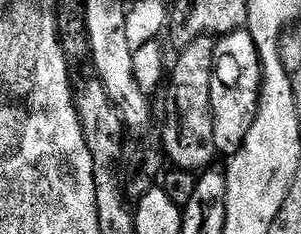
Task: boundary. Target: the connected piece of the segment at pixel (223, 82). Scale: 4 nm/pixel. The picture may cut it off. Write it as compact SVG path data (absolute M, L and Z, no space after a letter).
M248 32L242 34L247 48L239 51L239 59L231 60L228 55L221 53L217 57L217 69L212 70L213 82L209 87L209 106L213 108L213 122L215 123L215 143L218 154L232 159L241 152L249 134L253 132L253 123L257 119L257 112L261 107L261 85L263 82L263 66L260 51L253 43L253 36Z

